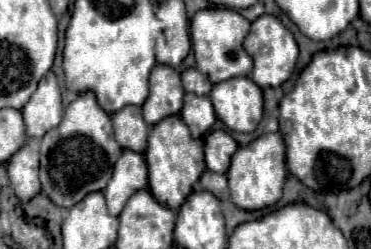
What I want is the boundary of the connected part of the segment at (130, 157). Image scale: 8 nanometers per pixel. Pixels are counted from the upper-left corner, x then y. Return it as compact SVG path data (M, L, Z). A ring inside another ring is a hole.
M125 149L119 161L113 167L113 177L103 189L107 199L107 209L111 215L119 215L125 207L125 201L139 189L147 187L147 165L141 153Z

